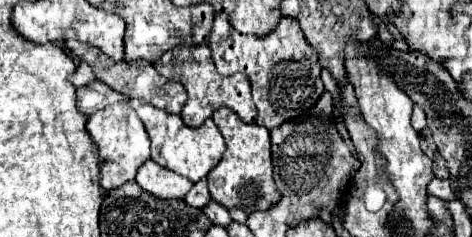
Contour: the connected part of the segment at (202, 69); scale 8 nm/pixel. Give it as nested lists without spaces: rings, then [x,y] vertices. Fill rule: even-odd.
[[[178,46],[168,50],[166,54],[162,54],[162,58],[158,58],[154,62],[156,70],[166,76],[168,80],[176,80],[180,82],[186,92],[188,92],[188,102],[182,110],[182,120],[186,126],[202,126],[206,118],[212,116],[214,110],[226,106],[232,108],[244,122],[254,122],[256,118],[256,106],[252,102],[250,96],[250,82],[246,78],[246,74],[238,72],[232,76],[220,76],[212,58],[210,58],[210,50],[208,46]]]

